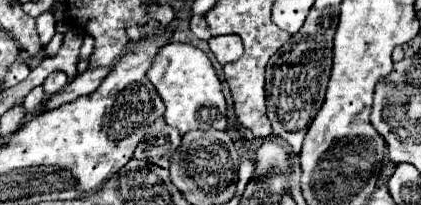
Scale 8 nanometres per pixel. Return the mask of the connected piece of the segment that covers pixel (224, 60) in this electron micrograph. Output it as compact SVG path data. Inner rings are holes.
M239 35L211 37L209 47L221 65L227 65L227 63L231 63L243 55L243 41L239 39Z

